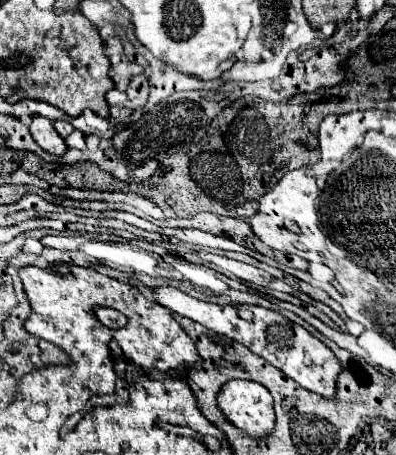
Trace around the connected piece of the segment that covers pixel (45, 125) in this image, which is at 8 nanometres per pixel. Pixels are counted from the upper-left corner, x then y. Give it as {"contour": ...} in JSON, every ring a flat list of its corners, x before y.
{"contour":[[37,115,37,117,33,117,29,129,31,129,31,135,37,141,37,145,43,147,47,153,61,157,67,151,65,141,59,137,59,133,55,131,55,127,53,127,53,123,49,119]]}

